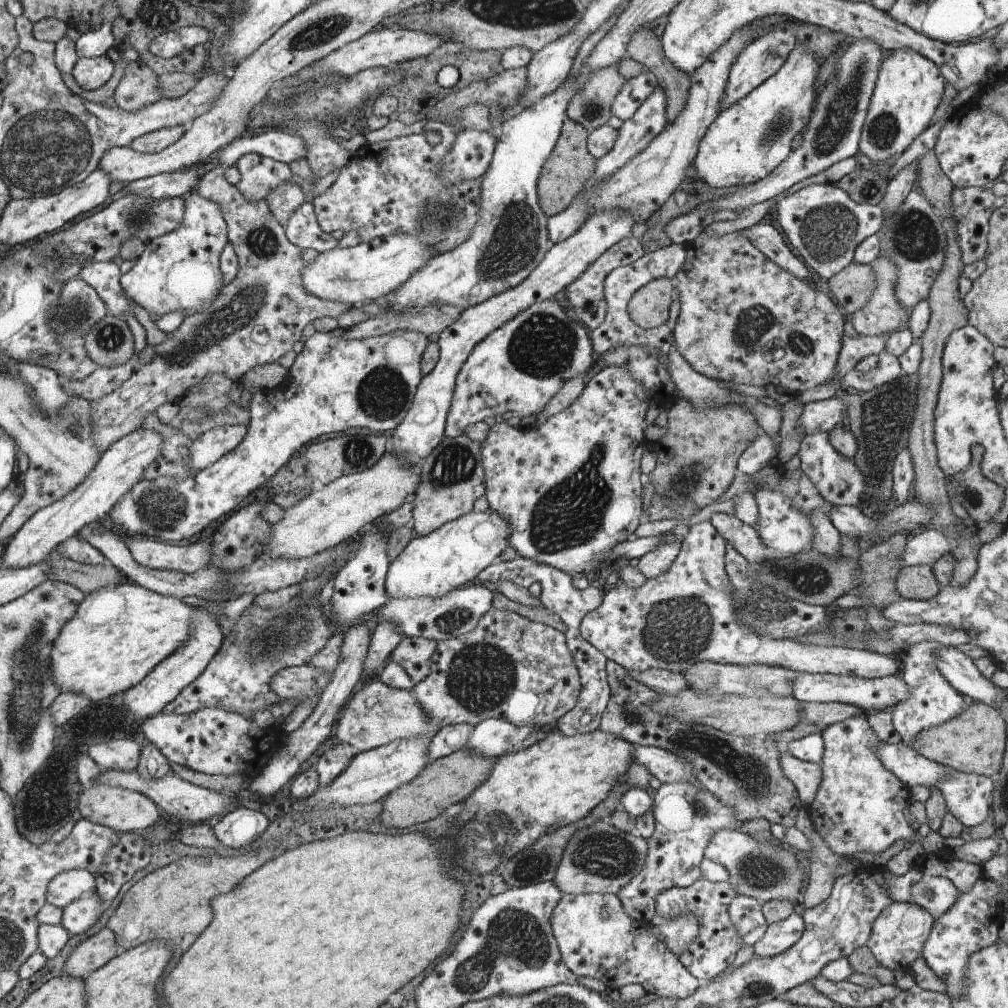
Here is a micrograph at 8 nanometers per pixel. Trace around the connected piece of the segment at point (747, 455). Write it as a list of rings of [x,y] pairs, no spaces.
[[[761,432],[758,438],[754,439],[752,445],[742,454],[741,461],[738,462],[738,472],[747,476],[752,476],[765,470],[772,458],[777,458],[778,447],[776,442],[766,433]]]

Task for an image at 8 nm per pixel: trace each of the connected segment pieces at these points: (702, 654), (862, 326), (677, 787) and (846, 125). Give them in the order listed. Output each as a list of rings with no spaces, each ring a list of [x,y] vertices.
[[[710,521],[694,524],[686,537],[682,538],[681,552],[666,574],[658,578],[646,579],[640,588],[626,585],[608,588],[603,601],[596,610],[588,612],[581,620],[580,632],[596,650],[607,660],[613,660],[630,670],[662,669],[682,673],[699,662],[722,662],[722,664],[740,664],[749,667],[752,664],[780,666],[802,673],[828,673],[833,675],[855,676],[863,679],[877,679],[900,674],[901,664],[889,655],[851,649],[848,647],[814,646],[800,644],[794,639],[775,639],[761,635],[752,626],[746,626],[738,620],[732,584],[726,570],[726,546],[717,527]]]
[[[880,254],[871,265],[874,269],[874,278],[877,278],[877,286],[866,306],[854,311],[849,318],[860,335],[888,337],[905,327],[911,314],[908,310],[903,314],[899,311],[894,292],[897,279],[894,262]]]
[[[687,782],[662,784],[656,792],[651,811],[655,829],[647,840],[649,856],[645,869],[617,894],[631,916],[647,923],[657,913],[656,904],[662,893],[673,888],[688,888],[702,878],[700,864],[714,834],[727,829],[740,830],[743,824],[736,818],[736,813],[732,816],[726,803],[714,798],[709,790]]]
[[[860,39],[844,46],[842,51],[842,58],[840,58],[836,74],[829,80],[828,86],[818,94],[812,116],[808,121],[808,128],[802,136],[800,148],[792,151],[781,165],[777,165],[771,174],[761,178],[760,181],[749,183],[746,188],[740,188],[734,194],[722,196],[714,202],[707,202],[702,207],[712,208],[712,210],[722,210],[722,208],[738,210],[738,208],[752,207],[758,202],[766,202],[766,200],[776,198],[778,194],[792,188],[793,184],[798,184],[801,180],[806,180],[807,177],[810,178],[814,174],[824,172],[840,160],[855,156],[859,150],[862,127],[866,120],[876,78],[878,78],[880,64],[890,54],[884,56],[882,48],[876,42]]]

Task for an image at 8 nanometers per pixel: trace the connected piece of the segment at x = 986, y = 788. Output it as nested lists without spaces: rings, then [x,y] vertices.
[[[948,771],[948,778],[935,787],[945,798],[947,812],[954,814],[963,826],[978,826],[988,818],[995,789],[993,778]]]

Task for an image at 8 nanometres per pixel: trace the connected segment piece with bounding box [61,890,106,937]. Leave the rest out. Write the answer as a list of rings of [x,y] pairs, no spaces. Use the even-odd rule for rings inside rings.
[[[94,890],[92,894],[80,897],[63,908],[61,925],[71,937],[83,935],[100,920],[100,915],[105,909],[100,903],[97,890]]]

